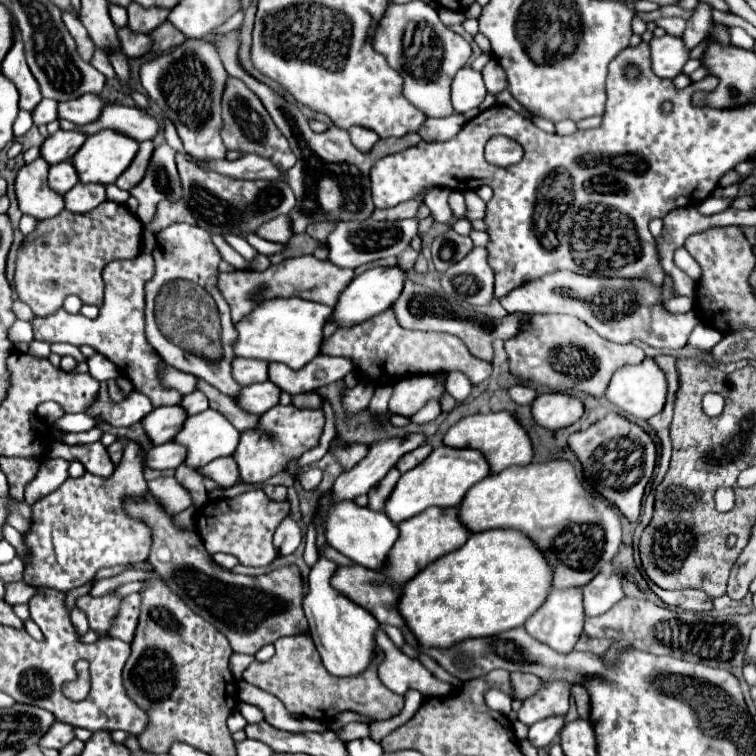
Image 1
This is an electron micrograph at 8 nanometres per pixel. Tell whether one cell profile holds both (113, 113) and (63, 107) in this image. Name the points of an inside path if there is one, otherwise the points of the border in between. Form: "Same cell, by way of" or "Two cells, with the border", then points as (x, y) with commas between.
Two cells, with the border (59, 119), (69, 120), (71, 123), (76, 124), (77, 127), (82, 127), (84, 124), (91, 124), (98, 120), (109, 103)

